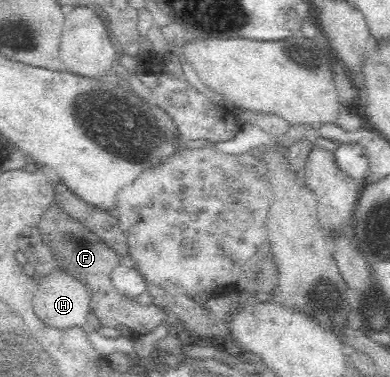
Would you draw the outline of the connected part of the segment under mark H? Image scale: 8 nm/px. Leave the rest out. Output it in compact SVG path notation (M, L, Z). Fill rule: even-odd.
M55 268L47 276L37 278L39 289L35 295L35 313L53 327L82 327L90 309L90 295L86 287L63 269Z

